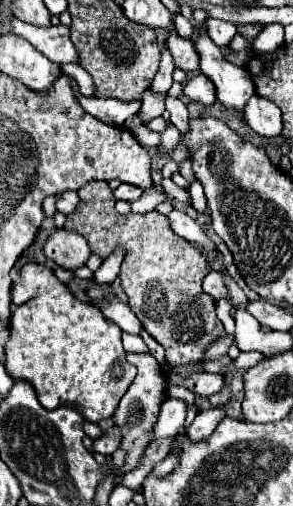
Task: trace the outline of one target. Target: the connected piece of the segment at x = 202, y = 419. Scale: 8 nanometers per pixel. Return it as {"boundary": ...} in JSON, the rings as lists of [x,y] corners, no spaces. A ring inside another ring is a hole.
{"boundary":[[[220,406],[220,408],[202,410],[202,412],[194,418],[194,422],[184,430],[184,436],[186,436],[190,442],[198,442],[198,440],[208,438],[224,416],[226,416],[226,410],[224,410],[222,406]]]}

